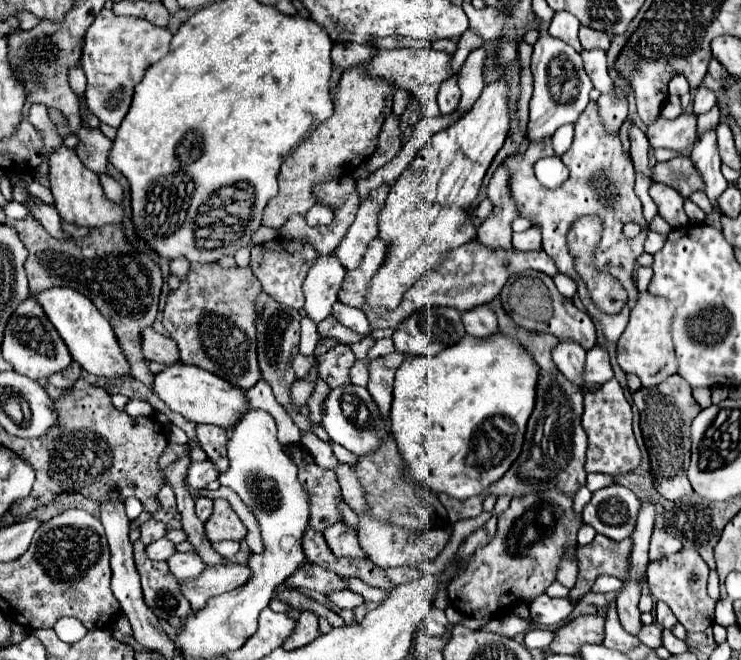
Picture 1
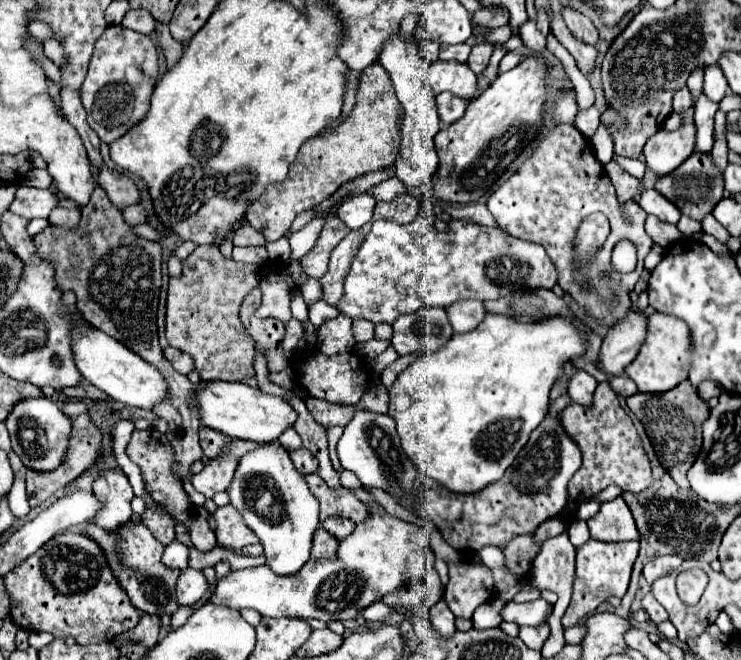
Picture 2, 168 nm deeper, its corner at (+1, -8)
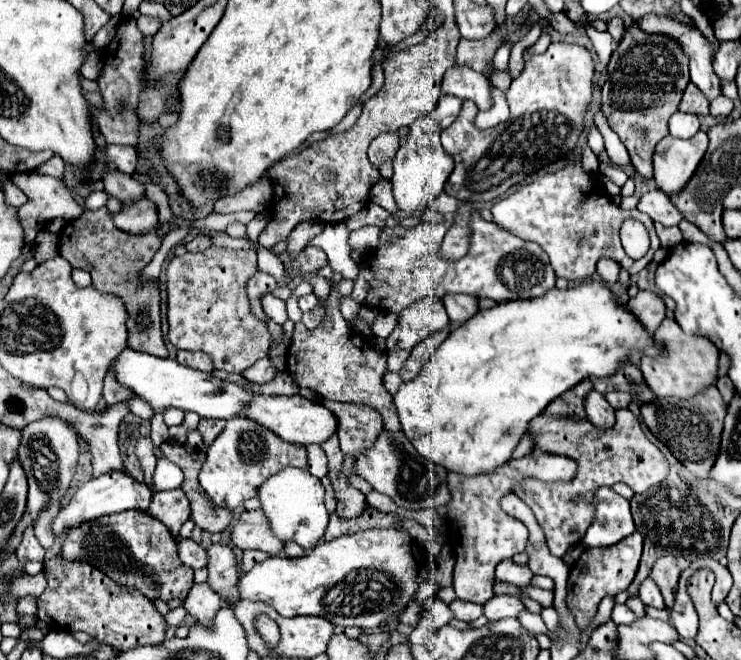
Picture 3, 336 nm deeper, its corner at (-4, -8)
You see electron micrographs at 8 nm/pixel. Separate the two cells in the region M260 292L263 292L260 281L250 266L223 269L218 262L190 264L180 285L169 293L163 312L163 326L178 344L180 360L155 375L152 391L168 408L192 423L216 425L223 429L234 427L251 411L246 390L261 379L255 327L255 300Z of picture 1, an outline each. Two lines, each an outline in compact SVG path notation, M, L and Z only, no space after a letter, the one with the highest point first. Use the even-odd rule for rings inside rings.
M218 262L190 264L187 275L180 280L180 285L169 293L163 312L163 326L168 336L178 344L181 362L206 369L240 389L250 390L261 379L255 327L255 300L260 292L263 292L260 281L250 266L223 269Z
M181 360L171 363L155 375L153 393L175 413L196 424L210 424L228 429L234 427L251 411L246 390L232 385L214 373L187 365Z

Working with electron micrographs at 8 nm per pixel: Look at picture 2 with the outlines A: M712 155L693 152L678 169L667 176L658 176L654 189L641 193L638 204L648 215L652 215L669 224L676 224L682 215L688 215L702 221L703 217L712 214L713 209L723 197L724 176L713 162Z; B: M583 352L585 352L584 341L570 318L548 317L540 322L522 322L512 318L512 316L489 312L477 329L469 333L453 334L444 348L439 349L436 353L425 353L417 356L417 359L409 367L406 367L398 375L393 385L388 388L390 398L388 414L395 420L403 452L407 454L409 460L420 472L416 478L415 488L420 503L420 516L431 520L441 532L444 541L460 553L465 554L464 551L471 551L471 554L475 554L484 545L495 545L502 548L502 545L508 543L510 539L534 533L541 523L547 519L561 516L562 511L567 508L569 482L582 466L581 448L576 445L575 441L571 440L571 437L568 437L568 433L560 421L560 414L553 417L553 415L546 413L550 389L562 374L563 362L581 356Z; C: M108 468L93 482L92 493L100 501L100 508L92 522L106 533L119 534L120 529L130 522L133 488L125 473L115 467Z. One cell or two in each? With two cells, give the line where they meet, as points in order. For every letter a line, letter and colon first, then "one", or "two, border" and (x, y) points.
A: two, border (654, 189), (666, 197), (682, 214)
B: two, border (546, 414), (502, 475), (477, 492), (462, 494), (449, 491), (429, 476), (420, 474)
C: one

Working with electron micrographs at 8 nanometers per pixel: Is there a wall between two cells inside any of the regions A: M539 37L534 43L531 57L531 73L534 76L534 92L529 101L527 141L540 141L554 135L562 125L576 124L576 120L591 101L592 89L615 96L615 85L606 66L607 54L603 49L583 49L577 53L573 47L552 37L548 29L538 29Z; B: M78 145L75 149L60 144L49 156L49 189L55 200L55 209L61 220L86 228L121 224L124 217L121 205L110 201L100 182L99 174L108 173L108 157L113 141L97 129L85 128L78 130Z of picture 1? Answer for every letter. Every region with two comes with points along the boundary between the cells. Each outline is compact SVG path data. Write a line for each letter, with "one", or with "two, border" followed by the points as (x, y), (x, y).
A: two, border (580, 53), (584, 71), (593, 88)
B: two, border (75, 149), (75, 154), (79, 160), (98, 174)

